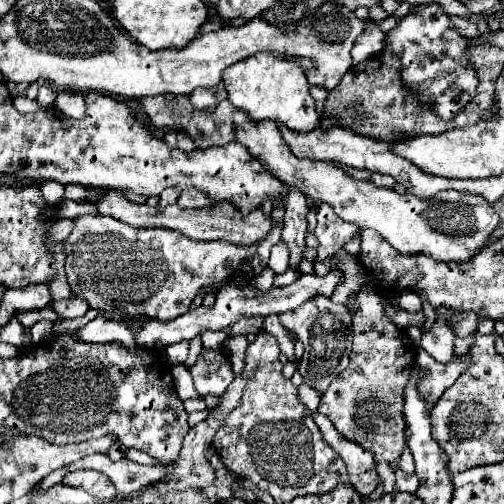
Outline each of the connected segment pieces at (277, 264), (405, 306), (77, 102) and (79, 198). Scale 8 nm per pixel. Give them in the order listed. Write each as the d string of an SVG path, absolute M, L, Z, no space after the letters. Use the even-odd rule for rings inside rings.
M278 242L278 244L272 248L268 266L270 266L276 274L280 274L282 270L288 268L288 250L286 250L286 244L284 244L284 242Z
M402 290L402 294L398 294L398 306L406 312L420 312L422 310L422 300L414 292Z
M69 91L59 93L55 100L54 107L64 115L75 119L82 119L86 111L83 95Z
M68 184L66 186L66 198L68 200L76 200L76 202L84 202L86 198L86 190L80 184Z

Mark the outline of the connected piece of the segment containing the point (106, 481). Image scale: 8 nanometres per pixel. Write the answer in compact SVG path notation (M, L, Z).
M76 470L76 472L68 472L64 476L62 484L84 488L88 494L92 494L96 498L114 498L116 496L116 488L114 488L112 480L106 474L96 472L96 470Z

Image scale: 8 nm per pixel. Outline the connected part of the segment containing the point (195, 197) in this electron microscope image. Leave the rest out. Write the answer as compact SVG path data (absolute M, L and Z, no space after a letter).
M188 190L188 192L182 192L178 202L176 202L180 208L204 208L204 206L212 206L206 198L204 192L198 192L198 190Z

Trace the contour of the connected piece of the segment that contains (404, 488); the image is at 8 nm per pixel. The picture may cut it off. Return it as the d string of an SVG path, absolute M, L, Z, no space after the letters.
M396 468L394 470L394 478L396 478L396 490L400 490L400 492L416 492L416 488L418 488L418 478L416 478L416 474L406 474L406 472L402 472L400 468Z

